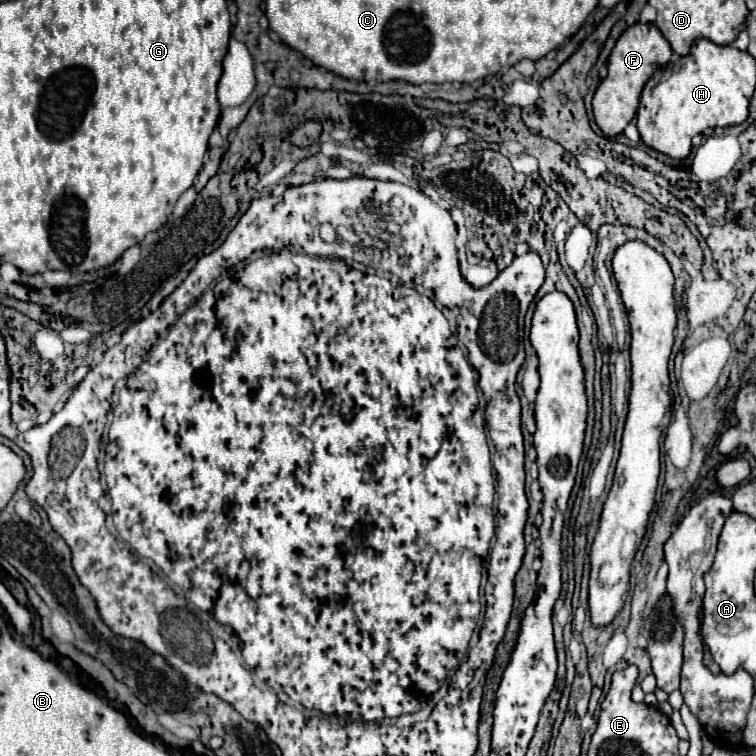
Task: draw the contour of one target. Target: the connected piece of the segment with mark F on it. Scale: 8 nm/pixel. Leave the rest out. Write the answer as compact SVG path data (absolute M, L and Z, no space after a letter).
M635 23L621 33L607 61L609 73L601 81L593 97L593 119L597 127L603 131L603 135L615 137L623 133L627 123L635 117L643 85L655 73L657 67L669 63L671 53L673 51L669 47L669 41L661 35L661 31L653 23Z

